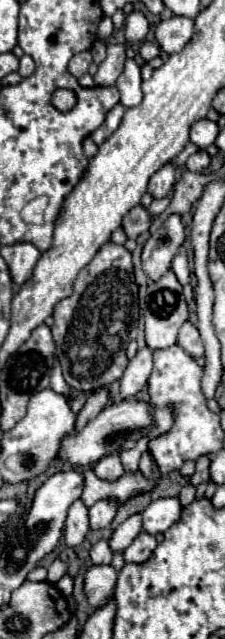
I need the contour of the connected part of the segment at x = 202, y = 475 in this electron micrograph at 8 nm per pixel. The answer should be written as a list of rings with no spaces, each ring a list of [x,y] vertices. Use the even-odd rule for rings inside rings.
[[[203,456],[203,458],[199,458],[195,464],[197,464],[197,468],[195,468],[195,474],[191,476],[189,482],[197,488],[201,482],[207,482],[207,480],[209,480],[209,458]]]

